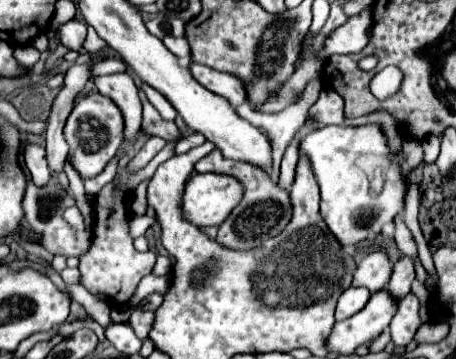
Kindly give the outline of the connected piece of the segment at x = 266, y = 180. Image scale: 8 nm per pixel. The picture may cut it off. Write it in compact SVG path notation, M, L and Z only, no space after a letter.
M215 148L213 152L209 152L209 156L201 158L195 164L195 170L197 172L215 172L215 174L225 174L225 176L237 176L237 180L241 180L241 184L243 184L243 198L241 198L239 206L233 208L233 212L219 226L219 232L217 232L217 244L221 244L223 248L249 252L249 250L261 246L265 240L277 236L289 224L289 220L291 220L289 194L285 190L281 190L277 184L273 184L271 176L267 172L263 172L261 168L251 166L247 162L227 160Z

